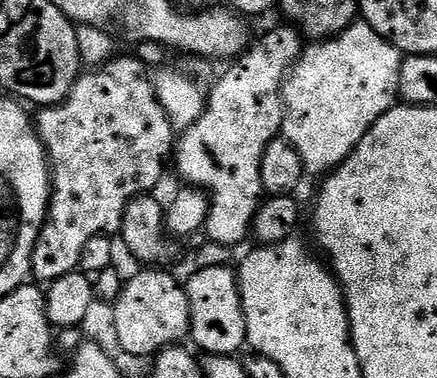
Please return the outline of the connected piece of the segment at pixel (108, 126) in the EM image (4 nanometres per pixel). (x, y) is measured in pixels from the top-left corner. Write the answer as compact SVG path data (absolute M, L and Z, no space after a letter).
M121 56L113 57L111 62L103 63L89 69L87 72L81 73L63 102L58 102L55 106L45 106L37 113L40 115L35 115L34 125L36 132L40 135L44 150L48 153L48 165L52 172L52 196L48 203L48 216L44 220L44 227L40 230L36 247L32 253L31 277L37 283L50 284L55 278L61 278L73 273L79 267L82 248L89 243L90 238L99 234L115 235L124 222L124 213L129 204L135 198L151 195L155 191L152 189L163 180L164 169L170 166L170 159L174 154L174 134L172 138L174 127L171 120L169 120L168 113L162 108L161 102L157 98L155 81L152 79L150 70L148 74L147 68L138 59L130 56Z

